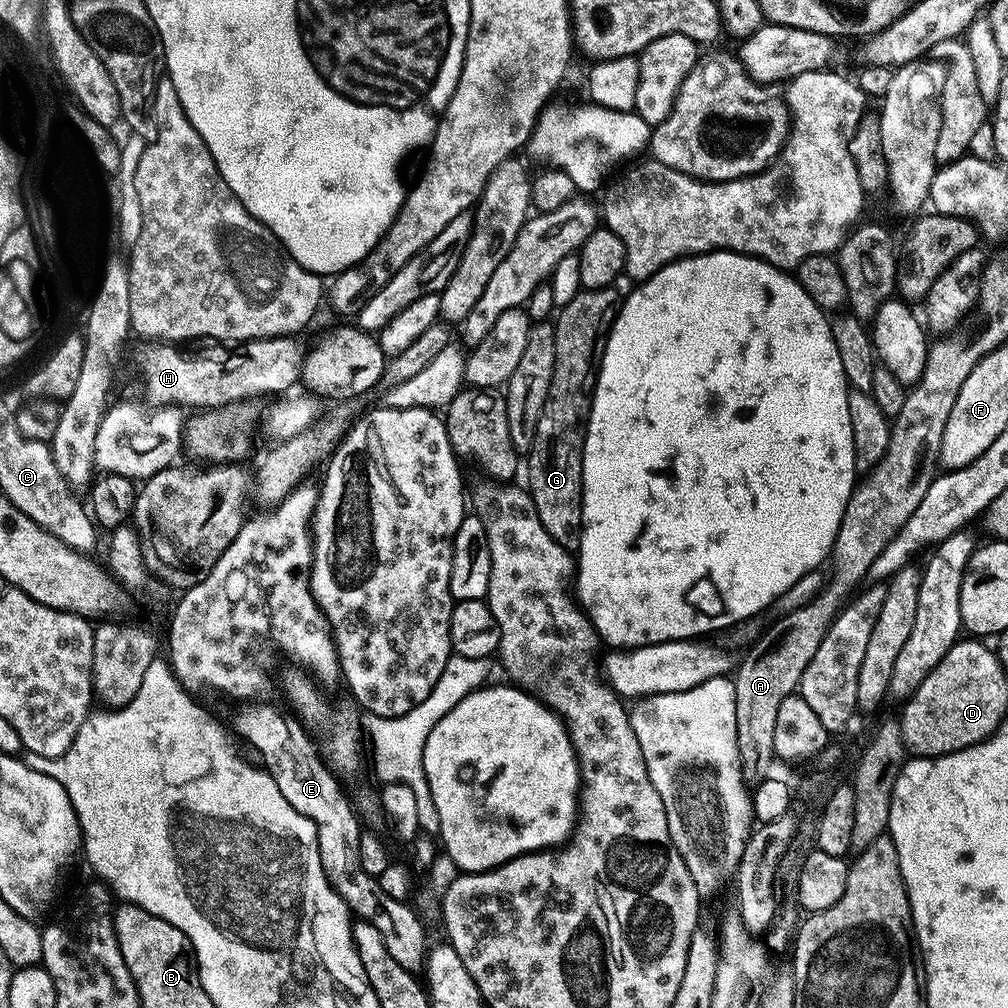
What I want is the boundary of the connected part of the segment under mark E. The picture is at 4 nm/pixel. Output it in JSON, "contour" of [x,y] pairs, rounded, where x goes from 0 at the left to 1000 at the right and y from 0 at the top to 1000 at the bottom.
{"contour":[[[254,696],[239,697],[242,699],[235,704],[234,726],[262,753],[260,761],[263,766],[270,769],[272,776],[276,776],[276,784],[280,788],[280,792],[284,792],[284,796],[288,796],[288,800],[292,800],[292,804],[296,804],[296,808],[308,812],[308,815],[313,820],[315,847],[319,851],[319,863],[322,871],[329,878],[329,882],[339,891],[339,895],[343,895],[346,906],[350,910],[362,913],[364,917],[371,919],[371,923],[375,923],[375,927],[379,927],[379,935],[383,935],[383,942],[387,942],[387,946],[394,952],[395,958],[399,958],[399,962],[410,966],[420,965],[427,943],[425,929],[421,926],[421,917],[413,910],[412,903],[407,899],[408,896],[395,891],[387,891],[387,887],[383,887],[383,883],[379,883],[376,872],[363,867],[363,863],[359,863],[355,847],[359,818],[357,818],[356,812],[353,811],[352,804],[349,803],[348,796],[341,791],[341,786],[337,783],[338,775],[333,767],[322,758],[313,733],[307,729],[293,709],[287,708],[285,705],[282,707],[280,703],[273,702],[270,698],[250,697]]]}

